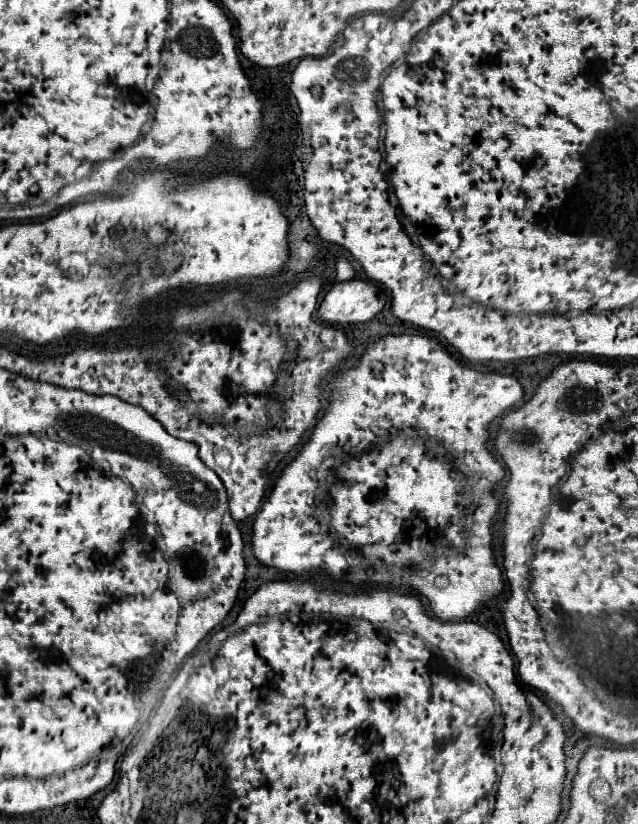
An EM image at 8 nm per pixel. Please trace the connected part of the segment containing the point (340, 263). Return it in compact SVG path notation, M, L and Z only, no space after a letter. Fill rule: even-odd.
M337 255L337 261L335 261L335 267L337 267L337 283L343 283L343 281L351 281L355 277L355 271L351 267L351 263L343 257L343 255Z

